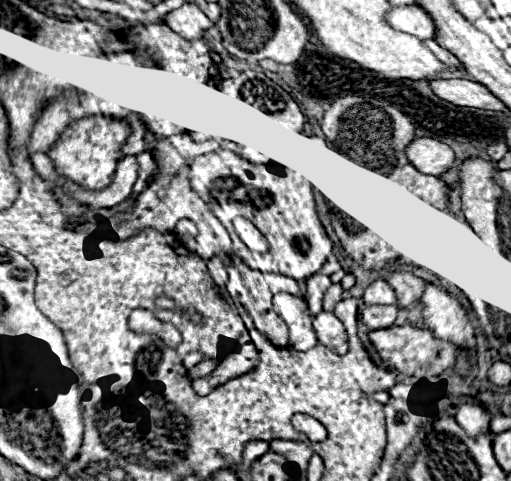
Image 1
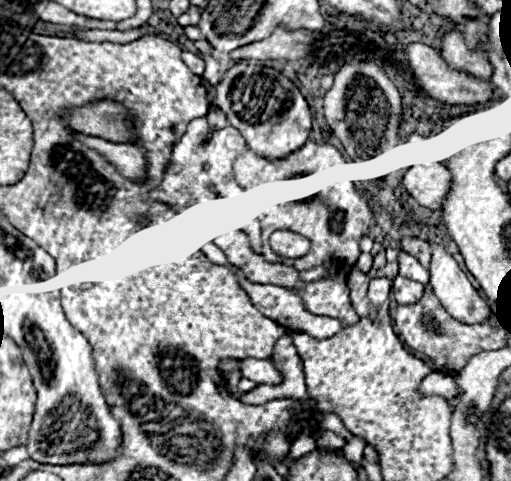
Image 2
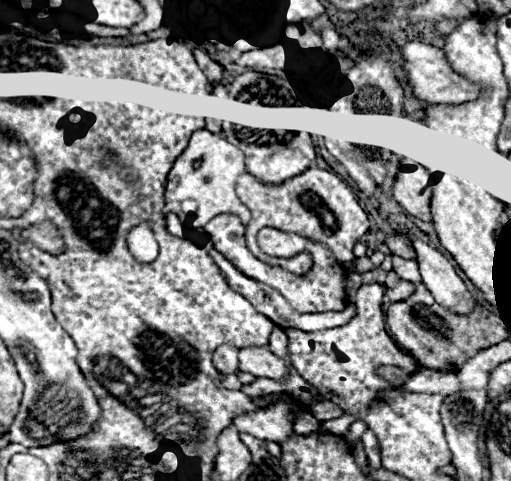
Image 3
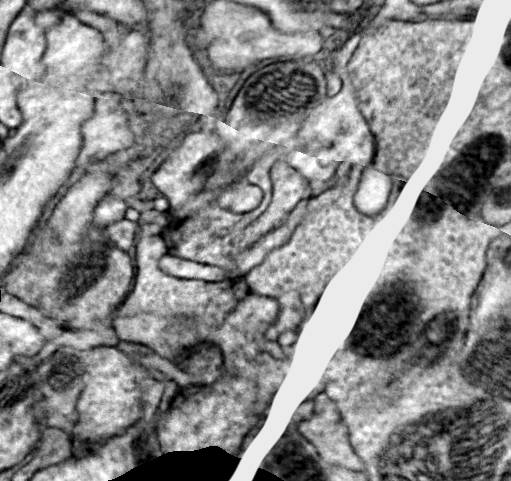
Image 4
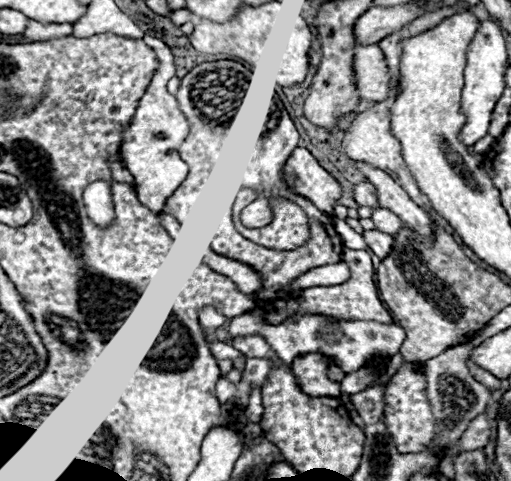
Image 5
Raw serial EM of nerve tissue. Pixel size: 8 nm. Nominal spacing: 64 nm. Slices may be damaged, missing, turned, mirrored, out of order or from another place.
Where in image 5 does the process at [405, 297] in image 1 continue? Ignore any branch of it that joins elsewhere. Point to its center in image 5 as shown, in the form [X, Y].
[364, 192]

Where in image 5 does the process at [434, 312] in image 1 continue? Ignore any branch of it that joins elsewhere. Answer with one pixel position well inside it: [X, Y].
[391, 195]

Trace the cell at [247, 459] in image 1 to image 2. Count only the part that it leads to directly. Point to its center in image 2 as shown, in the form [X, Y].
[308, 443]

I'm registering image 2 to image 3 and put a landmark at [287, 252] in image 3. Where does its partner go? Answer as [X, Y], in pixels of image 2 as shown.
[296, 253]

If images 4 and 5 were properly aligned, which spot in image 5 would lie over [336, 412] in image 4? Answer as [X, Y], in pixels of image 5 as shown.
[211, 425]

